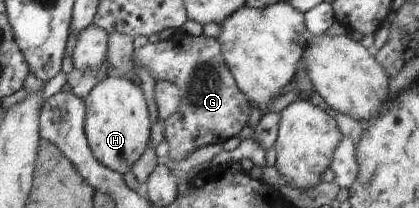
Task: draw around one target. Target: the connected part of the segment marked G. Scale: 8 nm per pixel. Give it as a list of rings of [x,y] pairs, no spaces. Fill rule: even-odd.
[[[180,32],[164,41],[158,41],[154,44],[148,42],[139,49],[134,48],[133,63],[135,68],[138,64],[148,68],[156,83],[170,81],[182,92],[180,110],[165,123],[165,141],[170,147],[170,160],[179,161],[187,158],[186,156],[190,156],[190,153],[198,152],[199,148],[206,148],[208,144],[221,144],[228,138],[238,136],[242,128],[250,126],[250,104],[243,92],[237,87],[216,37],[212,38],[204,34],[194,36]]]

